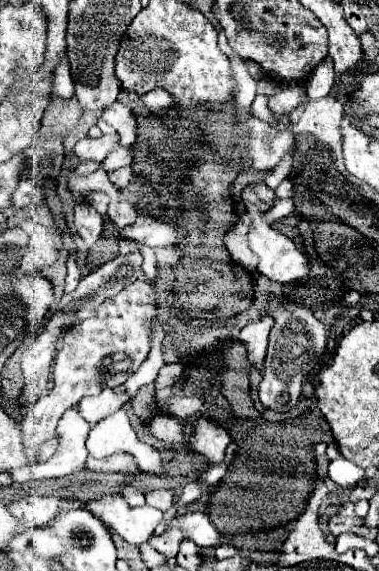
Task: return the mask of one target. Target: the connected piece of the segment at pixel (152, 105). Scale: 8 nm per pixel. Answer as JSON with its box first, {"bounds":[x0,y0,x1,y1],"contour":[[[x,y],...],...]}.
{"bounds":[141,88,173,115],"contour":[[[156,88],[141,97],[145,107],[153,115],[162,115],[173,103],[172,96],[162,88]]]}

